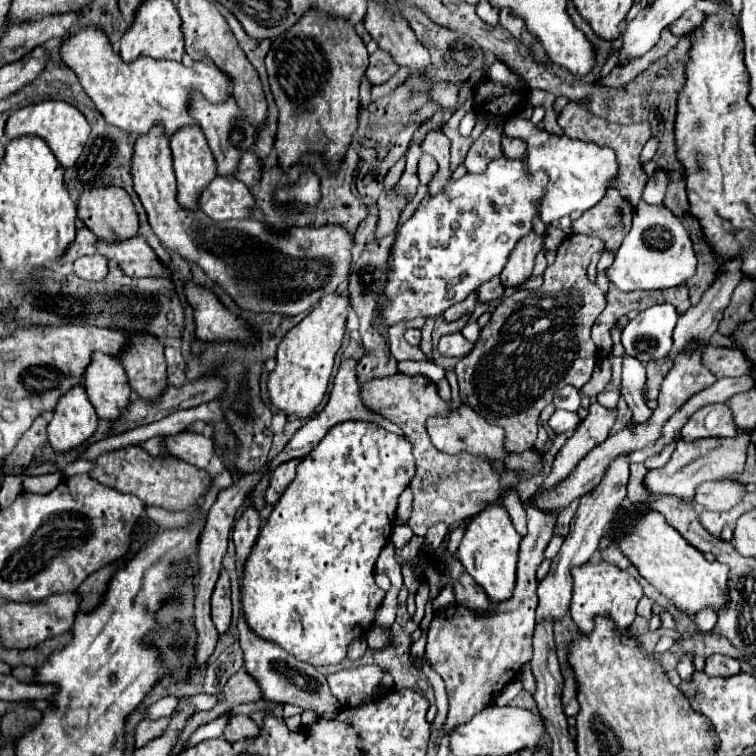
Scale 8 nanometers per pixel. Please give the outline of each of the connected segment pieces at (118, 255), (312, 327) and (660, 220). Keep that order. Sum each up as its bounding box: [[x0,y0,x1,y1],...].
[[96,235,170,277],[268,293,350,419],[606,201,696,291]]

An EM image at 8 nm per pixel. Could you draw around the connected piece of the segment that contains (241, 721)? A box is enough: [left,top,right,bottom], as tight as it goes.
[224,715,258,741]

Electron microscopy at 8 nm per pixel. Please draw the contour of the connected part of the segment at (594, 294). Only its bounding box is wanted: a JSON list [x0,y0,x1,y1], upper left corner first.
[456,235,606,453]

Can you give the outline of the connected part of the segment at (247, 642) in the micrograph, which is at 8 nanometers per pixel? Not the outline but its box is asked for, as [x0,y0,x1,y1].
[238,613,340,717]

